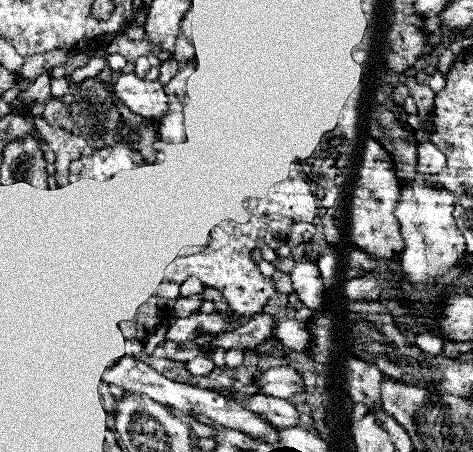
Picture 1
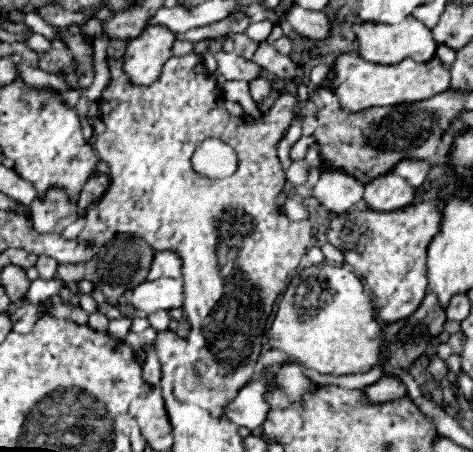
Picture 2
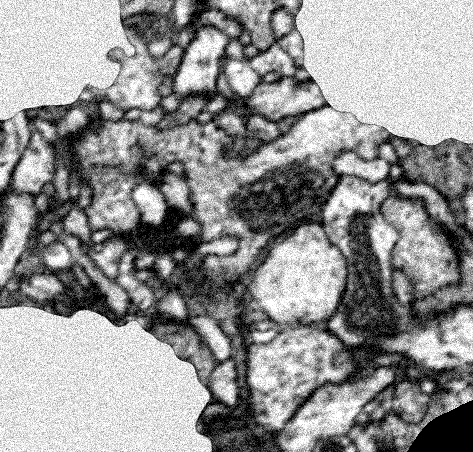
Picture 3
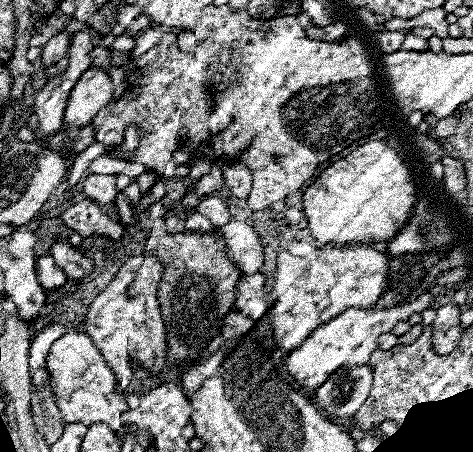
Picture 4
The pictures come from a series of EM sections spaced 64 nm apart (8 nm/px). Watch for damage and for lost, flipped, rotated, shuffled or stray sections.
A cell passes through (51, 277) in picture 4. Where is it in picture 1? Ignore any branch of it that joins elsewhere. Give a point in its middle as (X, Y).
(279, 410)

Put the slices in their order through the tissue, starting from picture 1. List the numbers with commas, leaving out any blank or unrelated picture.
1, 2, 4, 3

